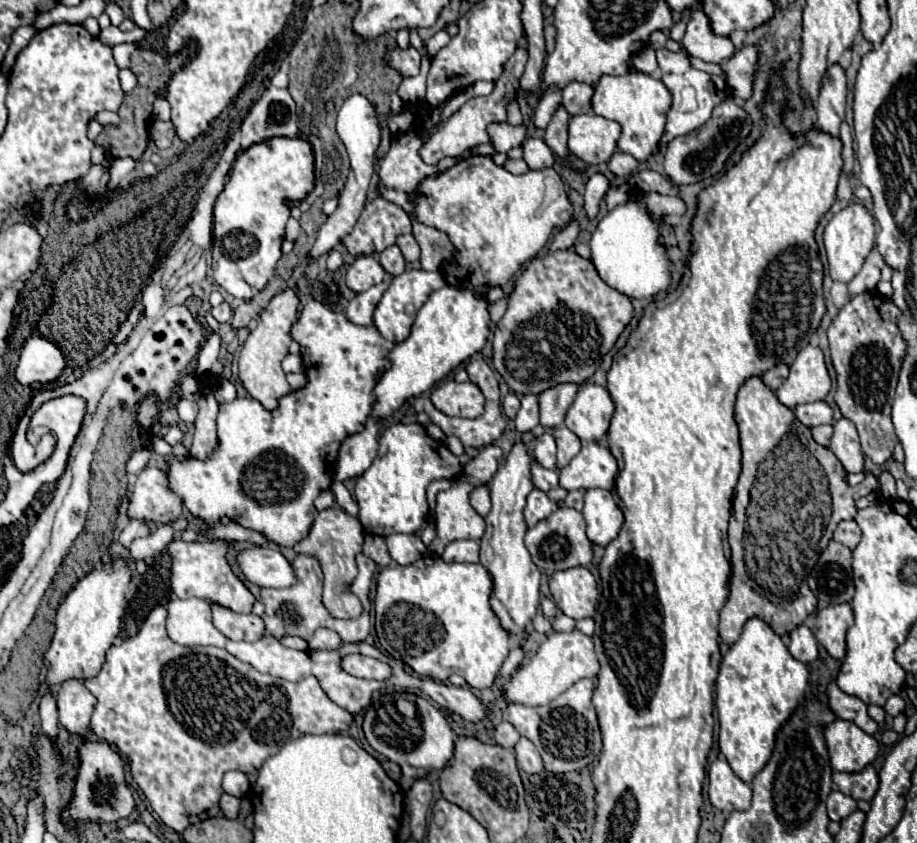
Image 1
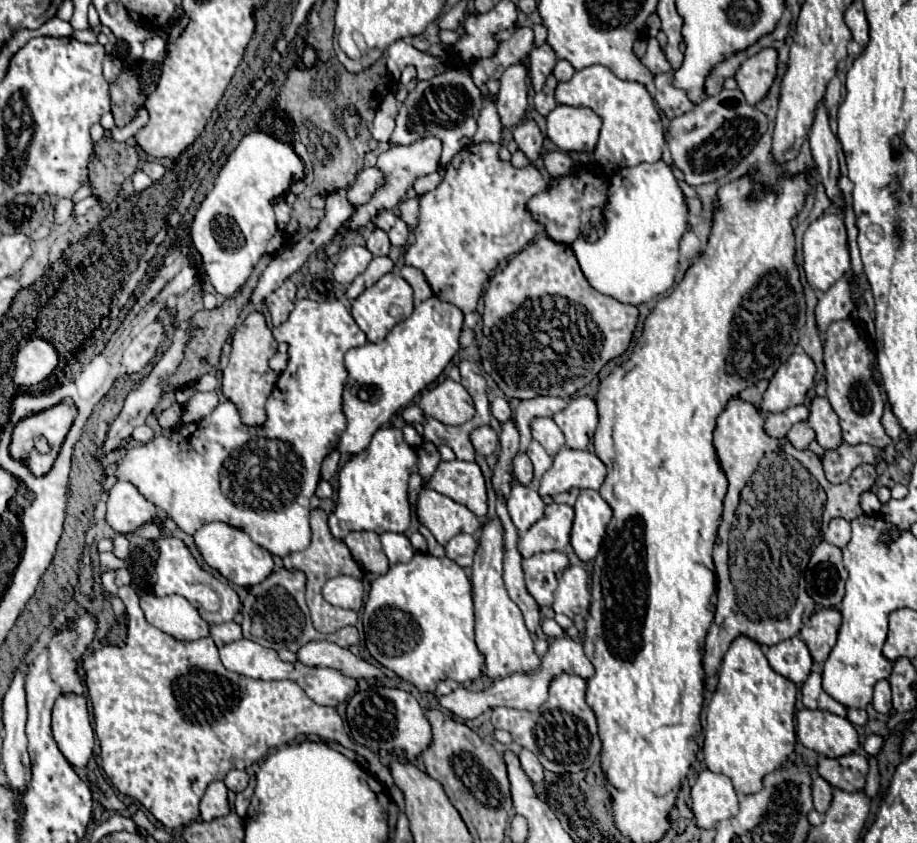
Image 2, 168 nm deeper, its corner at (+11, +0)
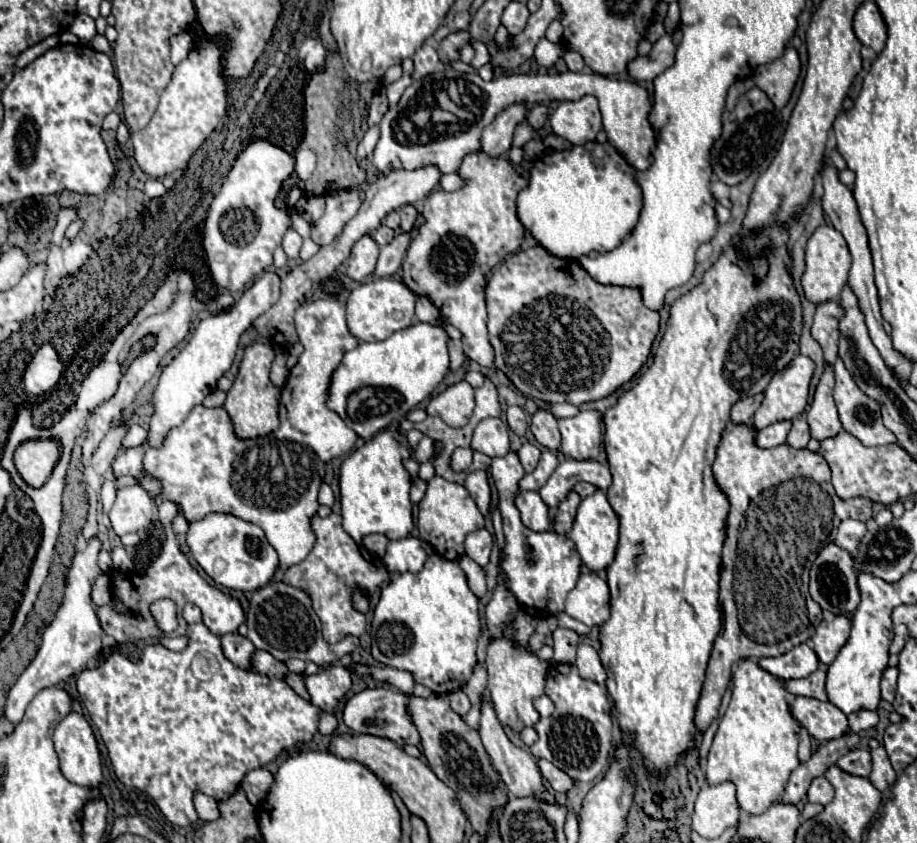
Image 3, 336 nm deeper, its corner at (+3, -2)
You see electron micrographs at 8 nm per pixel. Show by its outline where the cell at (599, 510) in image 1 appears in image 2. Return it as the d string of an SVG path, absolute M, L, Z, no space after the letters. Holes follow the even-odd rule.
M581 491L575 503L575 519L571 527L571 547L581 561L587 563L597 557L611 515L611 507L603 501L599 491Z

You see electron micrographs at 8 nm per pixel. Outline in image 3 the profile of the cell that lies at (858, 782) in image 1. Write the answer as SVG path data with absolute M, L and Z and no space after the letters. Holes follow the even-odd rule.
M853 749L837 761L837 767L849 775L869 777L871 773L871 755L867 749Z

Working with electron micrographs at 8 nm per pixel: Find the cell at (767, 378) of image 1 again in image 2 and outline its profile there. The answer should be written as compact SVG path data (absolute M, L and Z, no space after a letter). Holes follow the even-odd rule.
M763 379L763 381L759 381L757 385L753 385L753 387L745 389L745 391L741 391L741 393L739 393L739 399L747 401L747 403L753 403L753 405L759 405L759 403L761 403L761 397L763 397L763 393L765 393L765 389L767 389L767 381Z

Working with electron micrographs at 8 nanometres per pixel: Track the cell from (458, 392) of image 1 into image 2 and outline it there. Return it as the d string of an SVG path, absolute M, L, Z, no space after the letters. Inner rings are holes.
M445 379L433 389L423 391L419 407L423 409L425 415L445 425L463 425L475 413L471 395L461 383L453 379Z

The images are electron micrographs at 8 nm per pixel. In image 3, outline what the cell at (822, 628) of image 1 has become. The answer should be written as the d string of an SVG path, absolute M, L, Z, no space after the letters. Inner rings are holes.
M837 615L833 621L823 621L815 629L815 635L811 637L811 647L821 663L829 665L837 657L839 649L849 639L849 629L851 629L851 621L843 615Z

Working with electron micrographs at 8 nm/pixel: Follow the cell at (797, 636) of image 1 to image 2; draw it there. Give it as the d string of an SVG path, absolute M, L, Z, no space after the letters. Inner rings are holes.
M791 637L787 641L767 647L765 657L767 657L771 669L775 673L787 677L789 681L793 681L797 689L801 689L801 685L807 679L811 665L813 665L809 649L799 637Z

